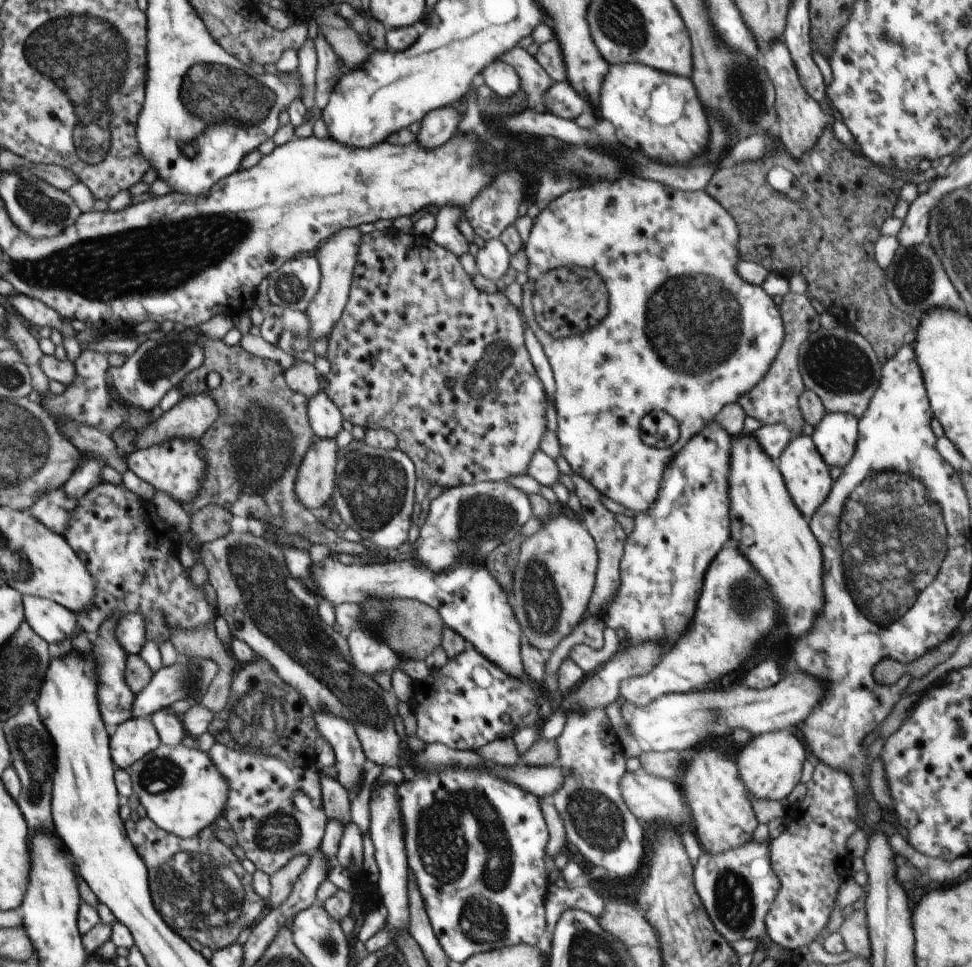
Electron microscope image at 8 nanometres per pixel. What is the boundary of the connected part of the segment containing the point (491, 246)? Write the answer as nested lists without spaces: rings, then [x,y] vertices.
[[[499,238],[487,240],[486,246],[479,248],[478,254],[476,254],[476,268],[484,278],[494,282],[500,278],[507,278],[510,255],[508,248]]]

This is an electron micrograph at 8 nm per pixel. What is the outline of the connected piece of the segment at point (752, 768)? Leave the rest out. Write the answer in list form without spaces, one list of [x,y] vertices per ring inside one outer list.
[[[797,730],[765,732],[758,738],[751,738],[744,749],[736,754],[740,778],[746,790],[758,800],[786,799],[800,781],[802,766],[806,760],[806,750],[798,739],[799,734],[794,732]]]

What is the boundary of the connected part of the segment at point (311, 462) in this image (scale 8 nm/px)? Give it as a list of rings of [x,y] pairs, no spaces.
[[[315,438],[308,448],[300,464],[294,492],[304,508],[314,510],[331,503],[337,483],[338,449],[336,439],[328,438]]]

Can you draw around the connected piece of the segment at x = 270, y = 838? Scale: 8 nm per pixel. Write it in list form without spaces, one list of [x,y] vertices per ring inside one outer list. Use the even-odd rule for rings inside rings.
[[[224,742],[214,744],[208,754],[229,781],[229,802],[225,818],[230,822],[230,829],[236,834],[238,845],[258,870],[271,877],[284,868],[294,856],[313,852],[319,848],[326,830],[327,816],[323,809],[320,788],[321,771],[316,764],[305,769],[295,767],[265,750],[246,748],[237,751],[228,748]]]

